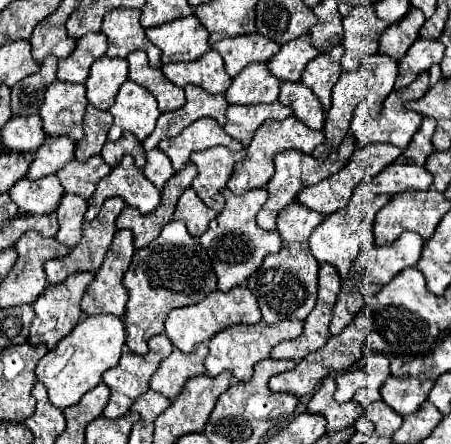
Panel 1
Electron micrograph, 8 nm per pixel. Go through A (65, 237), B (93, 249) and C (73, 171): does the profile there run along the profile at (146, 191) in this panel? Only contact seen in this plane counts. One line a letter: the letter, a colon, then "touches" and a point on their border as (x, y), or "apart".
A: touches (86, 210)
B: touches (103, 203)
C: touches (97, 184)

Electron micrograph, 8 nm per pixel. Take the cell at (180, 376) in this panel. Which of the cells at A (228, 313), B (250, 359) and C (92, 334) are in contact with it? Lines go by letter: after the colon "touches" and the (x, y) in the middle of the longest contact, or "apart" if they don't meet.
A: touches (192, 350)
B: touches (205, 357)
C: apart

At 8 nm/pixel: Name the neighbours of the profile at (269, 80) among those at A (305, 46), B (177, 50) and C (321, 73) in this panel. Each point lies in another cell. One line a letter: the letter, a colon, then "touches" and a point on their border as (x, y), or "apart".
A: touches (271, 73)
B: apart
C: apart

